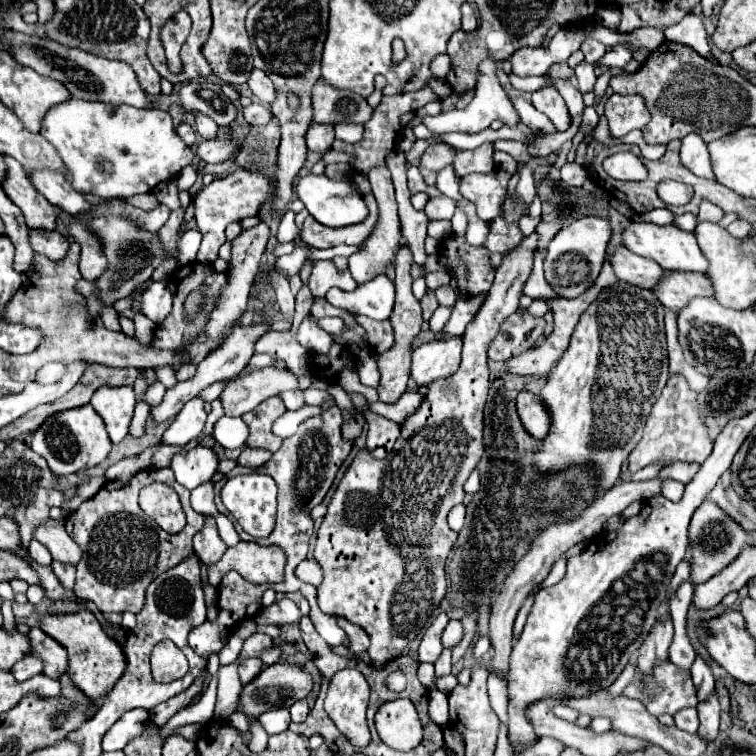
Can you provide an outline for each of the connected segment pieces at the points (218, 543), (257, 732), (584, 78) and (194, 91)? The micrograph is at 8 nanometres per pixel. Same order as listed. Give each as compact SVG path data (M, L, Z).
M204 516L204 528L194 534L194 550L202 564L218 562L226 552L226 544L220 540L212 516Z
M248 718L248 724L250 724L250 732L252 732L252 738L250 738L248 748L250 748L252 752L262 752L262 750L266 750L268 734L266 734L266 730L262 728L262 724L260 724L256 718Z
M582 62L582 64L576 68L576 78L578 78L578 90L580 90L582 94L592 92L594 82L596 82L594 66L592 66L592 64L588 64L588 62Z
M210 80L182 84L180 104L188 112L204 112L212 120L216 120L220 128L228 128L230 122L236 118L234 104L222 94L220 84Z

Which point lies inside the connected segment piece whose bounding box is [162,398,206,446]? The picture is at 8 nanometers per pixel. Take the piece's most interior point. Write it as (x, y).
(189, 423)

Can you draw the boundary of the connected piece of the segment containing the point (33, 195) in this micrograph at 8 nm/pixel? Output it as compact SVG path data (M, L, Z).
M14 158L4 160L8 162L4 192L24 212L28 226L32 230L56 230L56 208L36 190L30 182L30 174Z

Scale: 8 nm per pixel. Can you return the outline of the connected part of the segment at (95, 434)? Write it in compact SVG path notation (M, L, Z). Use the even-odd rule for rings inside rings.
M88 404L48 418L48 422L44 422L44 426L34 432L32 450L48 462L48 468L54 474L78 474L80 470L94 468L102 460L106 460L112 450L112 442L108 438L108 432L104 430L104 422Z

